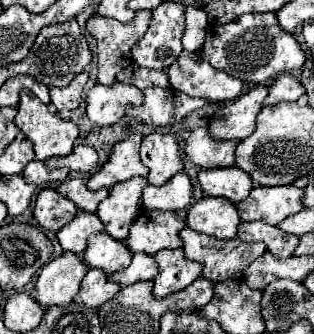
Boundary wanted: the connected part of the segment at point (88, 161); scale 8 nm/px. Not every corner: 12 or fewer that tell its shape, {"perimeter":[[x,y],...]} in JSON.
{"perimeter":[[77,145],[67,157],[51,157],[47,169],[67,167],[77,173],[97,171],[93,147]]}

